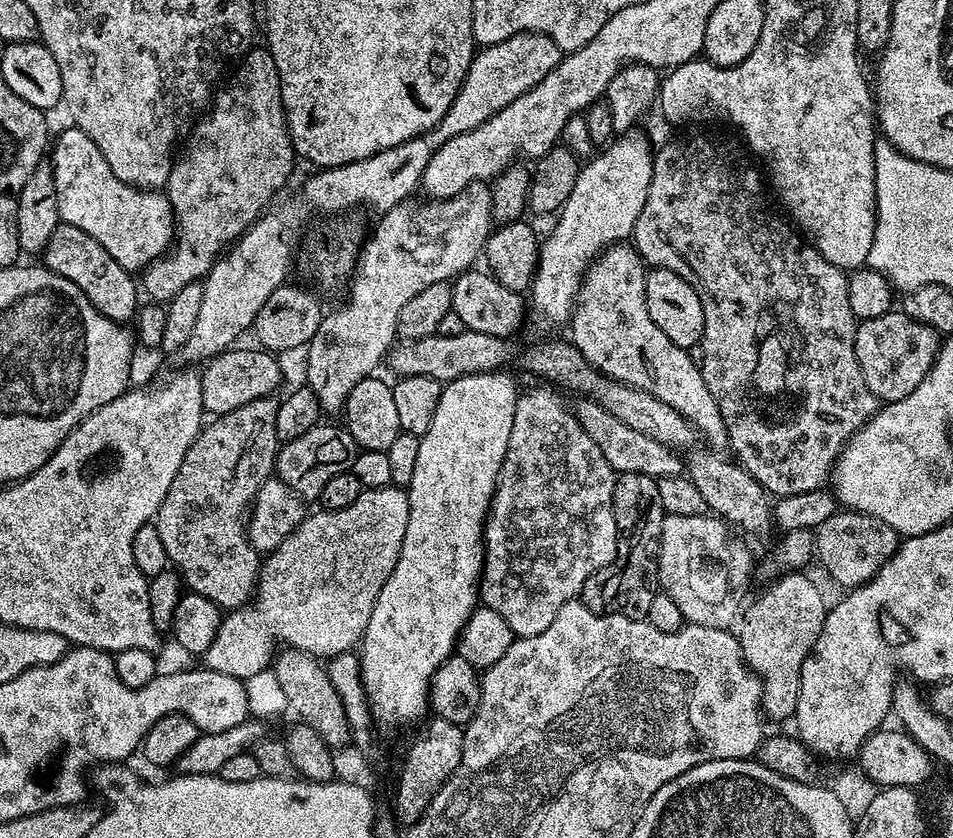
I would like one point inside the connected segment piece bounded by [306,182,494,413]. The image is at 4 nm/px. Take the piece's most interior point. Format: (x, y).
(415, 245)

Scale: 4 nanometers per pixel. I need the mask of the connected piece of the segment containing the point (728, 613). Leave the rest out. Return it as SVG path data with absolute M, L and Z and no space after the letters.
M715 514L665 515L660 535L659 587L674 600L687 623L727 629L737 623L749 599L748 587L752 584L752 576L754 580L752 552L739 538Z

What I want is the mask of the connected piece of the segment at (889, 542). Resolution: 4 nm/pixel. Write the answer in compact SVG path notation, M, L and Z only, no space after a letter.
M839 510L832 512L815 528L816 551L815 559L820 560L822 567L828 571L828 576L836 584L841 584L844 590L859 588L868 580L872 580L884 563L896 553L901 537L886 522L874 518L870 514Z

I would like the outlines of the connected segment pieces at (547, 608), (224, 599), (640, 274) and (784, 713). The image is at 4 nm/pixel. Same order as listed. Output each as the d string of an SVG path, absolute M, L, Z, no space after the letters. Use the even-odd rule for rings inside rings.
M548 391L552 392L540 392L537 396L521 395L516 401L514 430L510 430L506 458L500 471L500 478L496 482L496 492L492 495L492 507L489 508L488 518L484 522L484 572L480 575L480 600L483 607L498 610L498 614L502 614L502 618L506 618L510 630L517 637L542 634L542 630L546 630L546 626L550 626L550 622L554 622L558 610L562 610L562 606L566 606L566 602L577 599L583 593L588 579L616 557L618 533L614 522L612 499L618 473L612 469L610 462L606 462L606 454L602 454L602 450L594 442L594 438L576 421L575 411L569 405L568 408L564 405L563 398L565 399L565 397L559 391Z
M263 396L254 402L246 402L246 406L238 406L238 410L230 410L225 416L215 417L211 422L205 423L196 435L196 441L190 446L182 466L178 466L178 474L174 474L174 482L170 482L170 490L166 490L166 498L162 498L162 506L158 509L154 517L154 523L159 536L162 537L162 546L166 546L169 565L178 567L178 575L181 581L191 591L202 594L202 598L210 598L222 610L243 608L252 599L256 591L256 583L260 577L260 565L262 563L261 553L256 551L255 546L248 537L248 518L252 501L256 499L258 490L273 475L276 466L276 453L278 451L278 441L276 438L276 405L277 401L272 396Z
M621 242L611 244L610 247L601 252L600 259L596 260L584 276L583 282L580 283L580 295L576 298L576 307L572 309L572 318L570 321L570 329L572 328L571 343L576 345L576 349L582 354L582 358L586 358L586 362L590 362L603 376L609 376L612 380L617 380L623 384L629 384L635 388L646 390L650 394L654 394L654 398L662 398L662 402L666 402L666 406L674 406L674 410L678 410L678 414L682 414L696 428L697 433L702 437L703 443L712 450L724 450L729 447L728 431L726 430L726 422L722 422L722 410L718 410L718 402L714 402L714 394L710 394L710 386L706 386L706 382L700 373L700 364L692 361L689 349L674 346L674 342L670 342L670 338L666 338L666 334L662 334L662 330L658 330L658 326L654 326L654 322L650 318L650 310L646 310L646 265L631 243Z
M789 572L779 580L771 581L765 587L768 589L747 605L739 625L738 639L744 652L744 662L760 677L764 686L760 702L769 721L791 721L795 717L798 690L802 683L802 662L806 662L814 642L818 642L818 634L822 634L826 611L824 596L819 586L804 575L808 574Z

